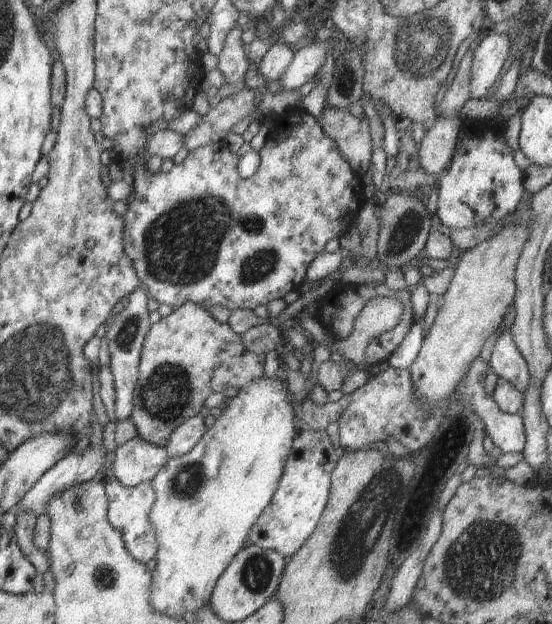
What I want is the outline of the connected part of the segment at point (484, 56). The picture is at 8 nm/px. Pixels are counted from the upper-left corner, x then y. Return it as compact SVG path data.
M489 30L478 44L470 68L470 98L484 97L500 77L508 59L510 39Z

